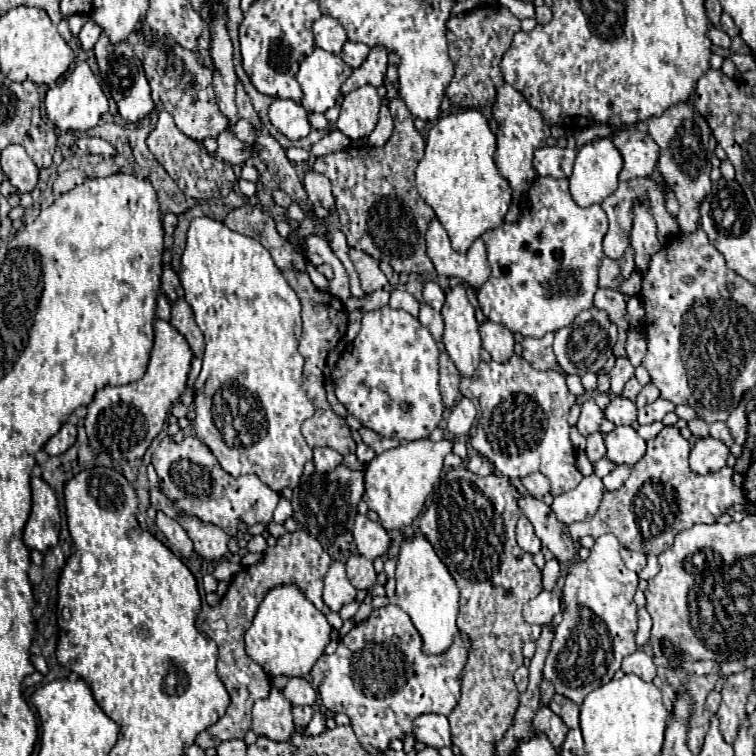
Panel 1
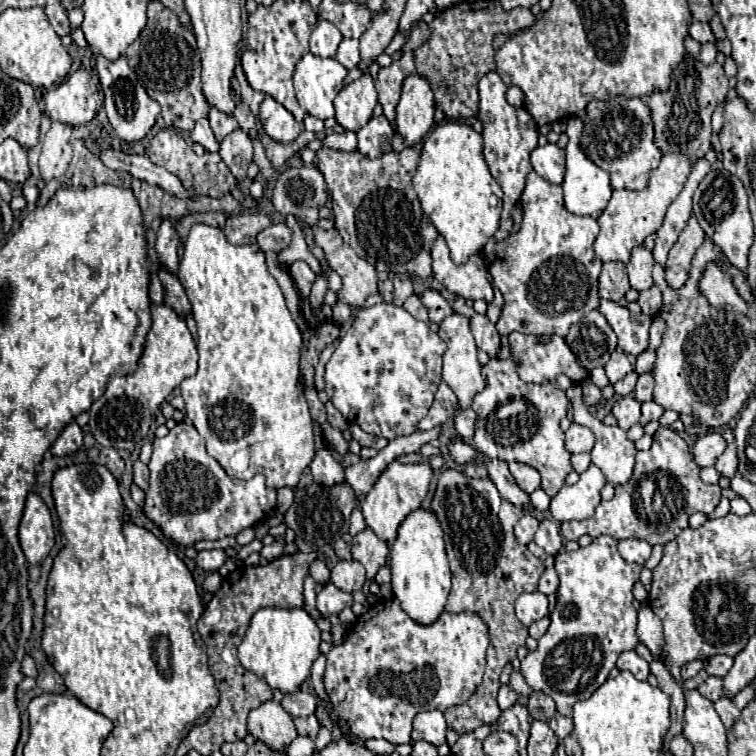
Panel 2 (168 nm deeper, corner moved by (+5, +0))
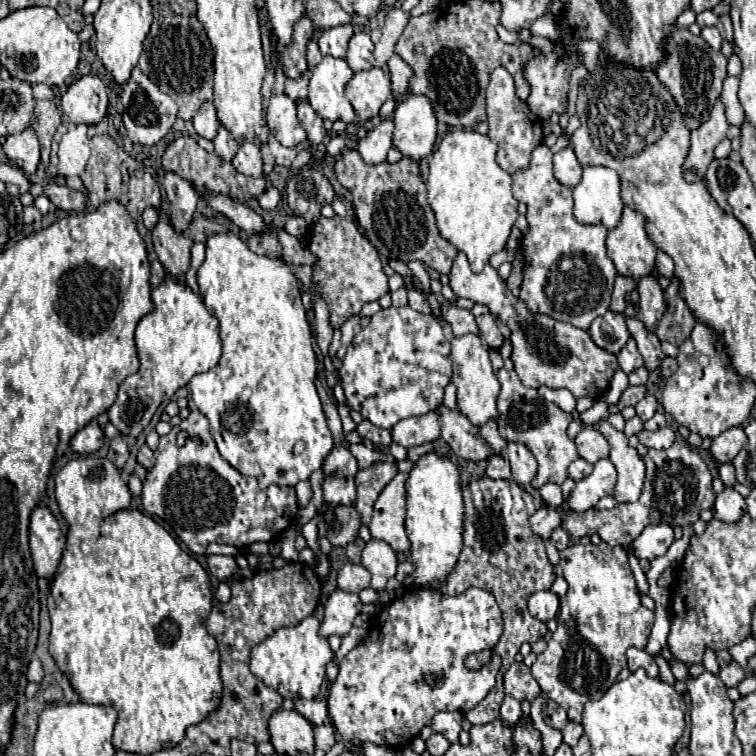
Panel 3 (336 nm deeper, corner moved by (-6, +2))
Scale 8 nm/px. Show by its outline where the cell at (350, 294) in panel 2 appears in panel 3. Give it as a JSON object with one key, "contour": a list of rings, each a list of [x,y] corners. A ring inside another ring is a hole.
{"contour":[[[320,218],[312,226],[308,238],[308,248],[316,254],[318,262],[314,266],[314,282],[320,284],[320,296],[328,302],[332,312],[332,326],[338,328],[350,316],[358,314],[366,302],[374,302],[388,294],[388,278],[384,274],[380,256],[368,238],[356,228],[352,218]]]}

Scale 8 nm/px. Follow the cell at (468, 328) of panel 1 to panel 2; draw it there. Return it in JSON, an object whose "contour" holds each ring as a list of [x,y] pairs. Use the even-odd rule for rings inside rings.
{"contour":[[[453,314],[443,320],[439,326],[439,336],[447,344],[447,352],[443,356],[443,382],[455,392],[459,408],[471,408],[473,396],[485,388],[485,380],[481,376],[481,364],[477,360],[477,346],[473,340],[473,334],[469,330],[469,320],[463,314]]]}

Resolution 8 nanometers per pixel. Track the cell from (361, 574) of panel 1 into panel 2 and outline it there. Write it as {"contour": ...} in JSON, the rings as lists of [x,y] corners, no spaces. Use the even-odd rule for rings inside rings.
{"contour":[[[339,560],[331,570],[331,580],[343,592],[361,590],[365,584],[365,568],[355,560]]]}

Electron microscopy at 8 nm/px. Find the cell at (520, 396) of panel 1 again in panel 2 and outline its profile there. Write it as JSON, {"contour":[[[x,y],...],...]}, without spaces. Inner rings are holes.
{"contour":[[[493,358],[485,368],[487,386],[473,398],[473,410],[477,412],[475,426],[475,448],[489,458],[505,460],[505,462],[525,462],[533,466],[541,474],[541,488],[555,496],[563,484],[565,476],[573,472],[571,454],[563,446],[563,430],[559,422],[567,414],[569,400],[565,392],[557,388],[555,382],[549,384],[527,384],[517,372],[515,364],[507,360]]]}

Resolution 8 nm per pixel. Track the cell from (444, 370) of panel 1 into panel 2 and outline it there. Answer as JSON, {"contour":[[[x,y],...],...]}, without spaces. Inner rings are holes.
{"contour":[[[441,382],[439,384],[439,390],[435,394],[435,400],[433,400],[433,406],[429,408],[427,416],[421,418],[421,422],[417,422],[417,430],[431,430],[433,426],[439,426],[439,424],[445,424],[449,418],[455,416],[455,410],[457,410],[457,398],[453,394],[453,390]]]}

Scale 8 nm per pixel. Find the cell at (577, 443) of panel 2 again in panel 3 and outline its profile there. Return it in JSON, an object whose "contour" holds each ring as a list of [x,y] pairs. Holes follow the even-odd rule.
{"contour":[[[584,426],[582,432],[574,438],[578,454],[588,460],[590,464],[594,464],[600,458],[608,456],[608,442],[606,438],[596,430],[596,426]]]}

